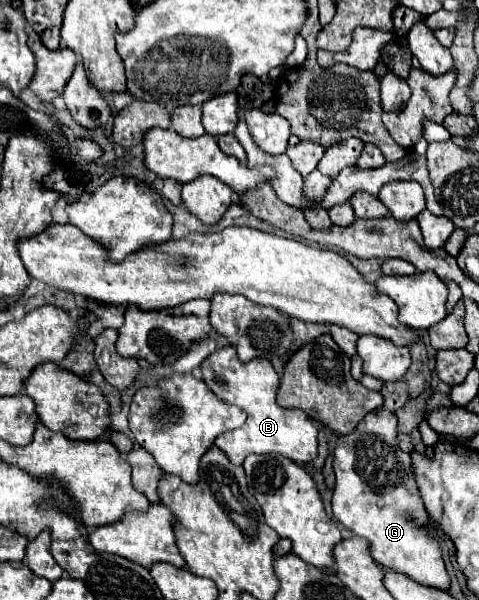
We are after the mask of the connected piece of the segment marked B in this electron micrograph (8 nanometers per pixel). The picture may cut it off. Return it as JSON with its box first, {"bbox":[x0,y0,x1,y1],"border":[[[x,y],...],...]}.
{"bbox":[201,345,317,465],"border":[[[227,345],[213,351],[201,363],[201,369],[203,381],[221,401],[247,411],[247,421],[243,427],[223,433],[215,439],[215,445],[227,455],[233,465],[243,465],[245,457],[251,453],[279,453],[295,463],[311,463],[317,457],[317,425],[303,411],[291,411],[277,405],[275,397],[279,387],[279,375],[267,359],[253,359],[249,363],[241,363],[237,359],[237,351]]]}

